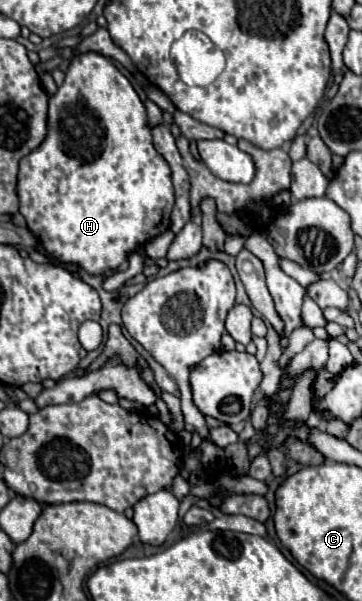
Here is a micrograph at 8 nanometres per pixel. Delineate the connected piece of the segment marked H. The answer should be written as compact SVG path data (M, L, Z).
M96 51L72 57L64 85L50 97L48 137L36 151L20 161L18 197L20 213L26 217L28 229L44 243L56 261L76 263L92 275L114 271L128 259L130 251L170 227L174 207L170 167L152 145L144 103L132 83L108 57Z

